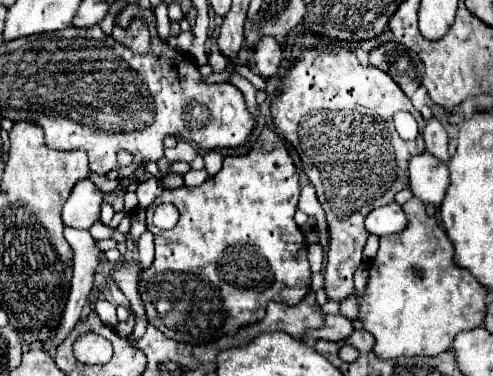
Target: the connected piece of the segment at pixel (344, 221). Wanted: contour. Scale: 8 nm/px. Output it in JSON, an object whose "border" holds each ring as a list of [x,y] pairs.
{"border":[[[303,47],[301,55],[295,59],[291,67],[287,67],[285,75],[279,79],[277,95],[271,103],[273,123],[279,133],[295,147],[301,157],[301,165],[313,187],[317,189],[317,197],[327,215],[329,225],[329,253],[325,275],[325,291],[329,299],[341,301],[343,297],[353,293],[353,273],[361,265],[361,255],[369,231],[365,229],[365,217],[373,209],[387,205],[395,199],[397,191],[409,187],[407,163],[413,155],[425,151],[425,143],[421,133],[413,141],[405,141],[393,127],[395,111],[409,111],[419,123],[419,131],[425,127],[425,119],[413,107],[409,97],[401,91],[401,87],[383,71],[375,67],[363,67],[353,51],[347,49],[329,49],[329,47]]]}

